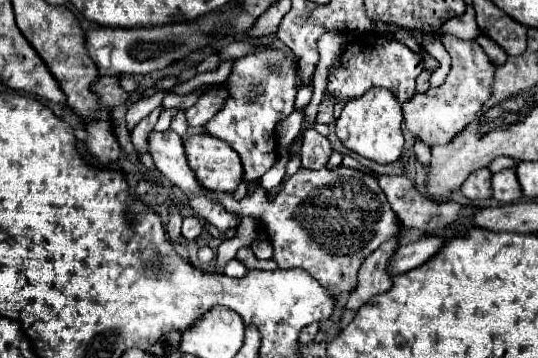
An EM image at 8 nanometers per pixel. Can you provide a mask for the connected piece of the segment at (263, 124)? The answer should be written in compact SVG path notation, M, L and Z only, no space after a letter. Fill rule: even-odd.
M278 49L240 57L234 63L232 75L226 79L230 97L224 109L206 123L206 131L210 135L220 137L238 151L244 165L244 179L248 181L262 177L276 161L274 127L294 111L294 73L296 69L292 61ZM272 65L280 65L280 69L272 71Z

